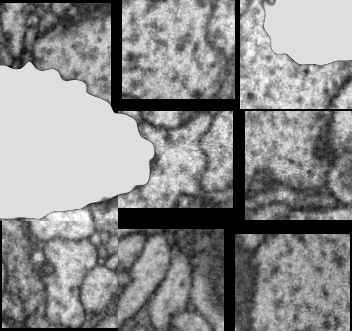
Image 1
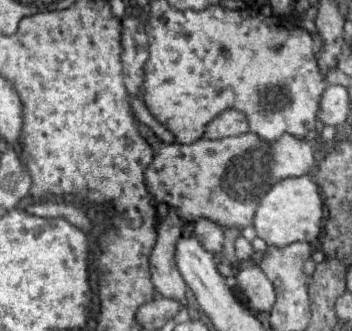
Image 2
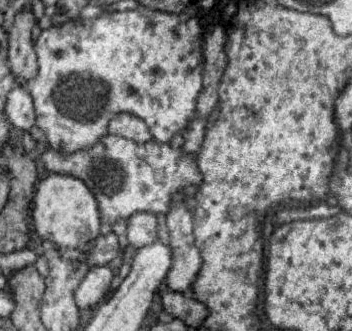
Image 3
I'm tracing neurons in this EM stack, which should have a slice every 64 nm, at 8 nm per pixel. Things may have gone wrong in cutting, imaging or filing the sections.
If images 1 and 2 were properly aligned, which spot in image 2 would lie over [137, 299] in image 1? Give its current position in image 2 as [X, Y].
[202, 291]

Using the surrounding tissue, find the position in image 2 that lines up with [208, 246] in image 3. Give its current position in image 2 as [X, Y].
[143, 246]

